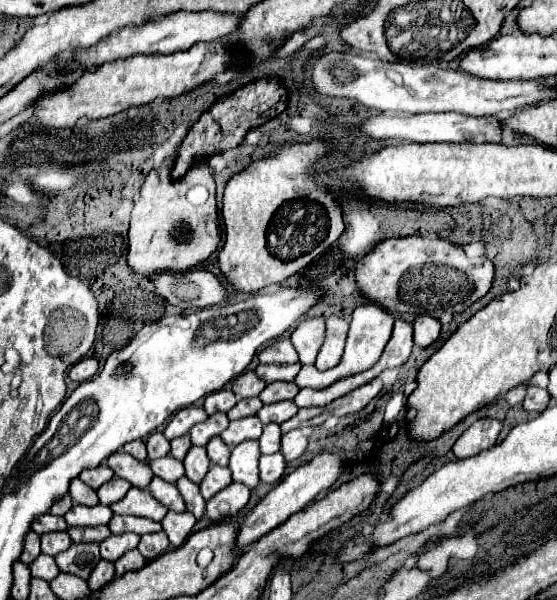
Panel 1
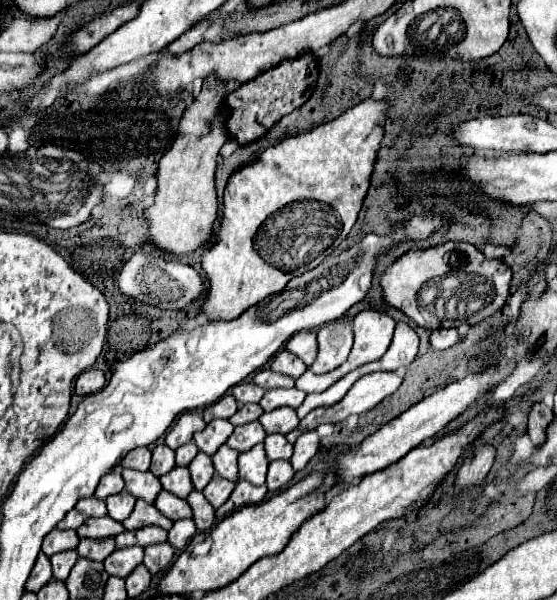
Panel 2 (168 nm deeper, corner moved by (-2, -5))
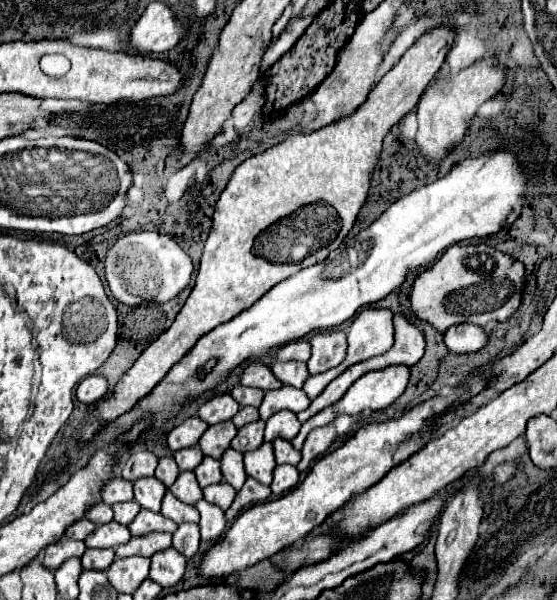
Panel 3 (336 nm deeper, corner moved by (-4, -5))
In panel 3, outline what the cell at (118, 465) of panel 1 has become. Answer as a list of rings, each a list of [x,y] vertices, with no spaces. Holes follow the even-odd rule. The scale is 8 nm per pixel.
[[[147,477],[147,479],[139,479],[133,483],[135,487],[135,501],[153,513],[159,513],[161,509],[161,499],[165,495],[165,485],[155,479],[155,477]]]

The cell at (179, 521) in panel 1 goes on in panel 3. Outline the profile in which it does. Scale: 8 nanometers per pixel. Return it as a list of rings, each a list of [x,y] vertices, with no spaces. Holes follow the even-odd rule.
[[[183,523],[173,533],[173,547],[191,559],[199,551],[199,527],[195,523]]]

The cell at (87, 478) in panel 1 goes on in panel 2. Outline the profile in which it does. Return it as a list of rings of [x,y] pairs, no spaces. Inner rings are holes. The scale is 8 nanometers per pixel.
[[[113,469],[113,471],[109,471],[105,477],[101,477],[95,495],[97,495],[99,499],[105,499],[105,497],[109,497],[109,495],[121,493],[123,489],[125,489],[123,477],[121,477],[121,473],[119,473],[117,469]]]

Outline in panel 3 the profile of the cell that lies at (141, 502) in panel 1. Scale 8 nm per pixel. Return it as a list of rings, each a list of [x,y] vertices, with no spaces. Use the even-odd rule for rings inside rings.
[[[141,509],[139,515],[135,517],[135,521],[129,525],[129,531],[133,537],[141,537],[153,531],[165,531],[165,533],[175,533],[177,523],[163,517],[161,513],[151,513],[147,509]]]

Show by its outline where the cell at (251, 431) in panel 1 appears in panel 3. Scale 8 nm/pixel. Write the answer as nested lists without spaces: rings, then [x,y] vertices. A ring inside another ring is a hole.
[[[255,421],[251,425],[245,425],[237,431],[231,447],[245,453],[245,451],[255,451],[261,443],[263,443],[263,429],[265,423],[263,421]]]

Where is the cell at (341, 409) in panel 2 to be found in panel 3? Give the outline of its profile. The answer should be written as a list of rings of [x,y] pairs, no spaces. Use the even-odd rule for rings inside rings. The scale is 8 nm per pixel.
[[[391,365],[391,367],[387,367],[387,369],[371,371],[371,373],[363,375],[363,377],[359,377],[359,379],[347,389],[347,393],[345,393],[337,403],[325,407],[323,411],[319,411],[317,415],[313,415],[307,423],[303,423],[301,431],[299,431],[297,437],[291,441],[293,447],[295,447],[295,449],[301,449],[301,447],[303,447],[303,441],[307,439],[307,435],[309,435],[313,429],[317,429],[317,427],[325,427],[327,423],[331,423],[331,421],[333,421],[337,415],[341,415],[341,413],[347,413],[347,415],[359,415],[359,413],[365,411],[365,409],[373,409],[373,411],[377,411],[377,409],[385,409],[385,407],[389,407],[389,405],[391,405],[391,403],[393,403],[403,391],[405,391],[407,381],[409,381],[409,367],[405,367],[405,365]]]

